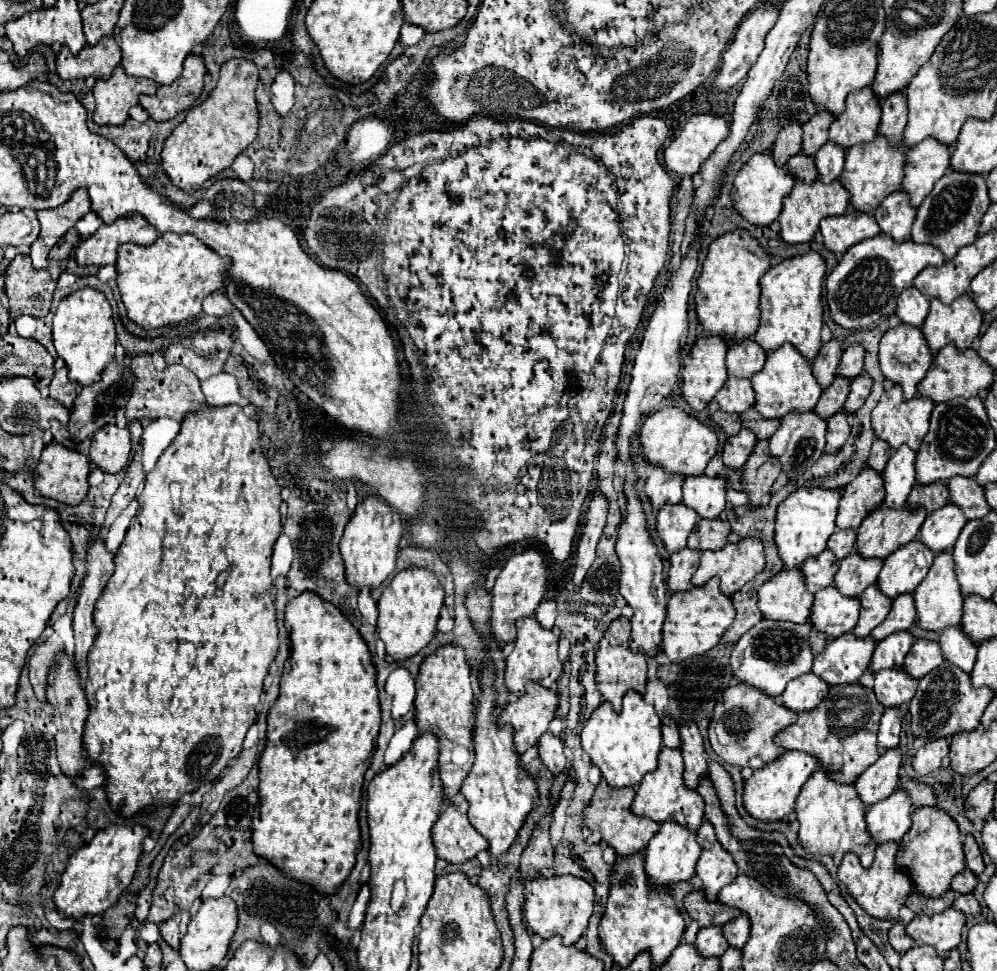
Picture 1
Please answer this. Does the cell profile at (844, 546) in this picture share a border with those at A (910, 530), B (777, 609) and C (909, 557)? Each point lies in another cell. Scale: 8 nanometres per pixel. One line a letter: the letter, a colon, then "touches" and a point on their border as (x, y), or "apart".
A: touches (856, 539)
B: apart
C: apart

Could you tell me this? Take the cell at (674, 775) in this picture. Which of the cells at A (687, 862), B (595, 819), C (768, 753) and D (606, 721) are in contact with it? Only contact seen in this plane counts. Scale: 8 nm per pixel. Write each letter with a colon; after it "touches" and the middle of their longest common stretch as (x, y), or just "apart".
A: touches (679, 824)
B: touches (638, 814)
C: apart
D: touches (652, 770)

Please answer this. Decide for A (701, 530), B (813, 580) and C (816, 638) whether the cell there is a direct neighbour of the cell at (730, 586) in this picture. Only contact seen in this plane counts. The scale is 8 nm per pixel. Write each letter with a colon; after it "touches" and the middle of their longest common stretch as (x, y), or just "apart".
A: touches (718, 548)
B: apart
C: apart

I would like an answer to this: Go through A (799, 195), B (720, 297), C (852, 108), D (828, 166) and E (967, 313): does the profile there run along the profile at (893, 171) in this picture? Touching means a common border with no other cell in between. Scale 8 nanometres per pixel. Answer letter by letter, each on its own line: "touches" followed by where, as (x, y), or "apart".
A: touches (847, 190)
B: apart
C: touches (863, 143)
D: touches (843, 165)
E: apart

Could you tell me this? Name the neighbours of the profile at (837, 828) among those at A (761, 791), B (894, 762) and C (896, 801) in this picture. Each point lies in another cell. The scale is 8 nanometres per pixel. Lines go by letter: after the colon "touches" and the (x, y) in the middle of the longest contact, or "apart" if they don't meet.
A: touches (803, 785)
B: touches (859, 795)
C: touches (867, 827)

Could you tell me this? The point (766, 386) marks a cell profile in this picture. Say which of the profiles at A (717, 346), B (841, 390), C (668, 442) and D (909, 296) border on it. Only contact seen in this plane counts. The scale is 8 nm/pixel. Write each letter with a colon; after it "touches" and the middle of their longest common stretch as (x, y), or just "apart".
A: apart
B: touches (818, 400)
C: apart
D: apart

